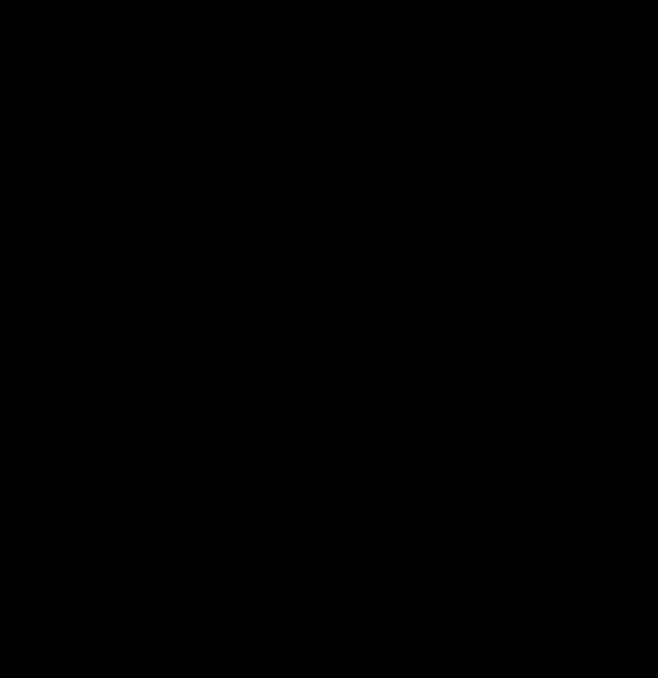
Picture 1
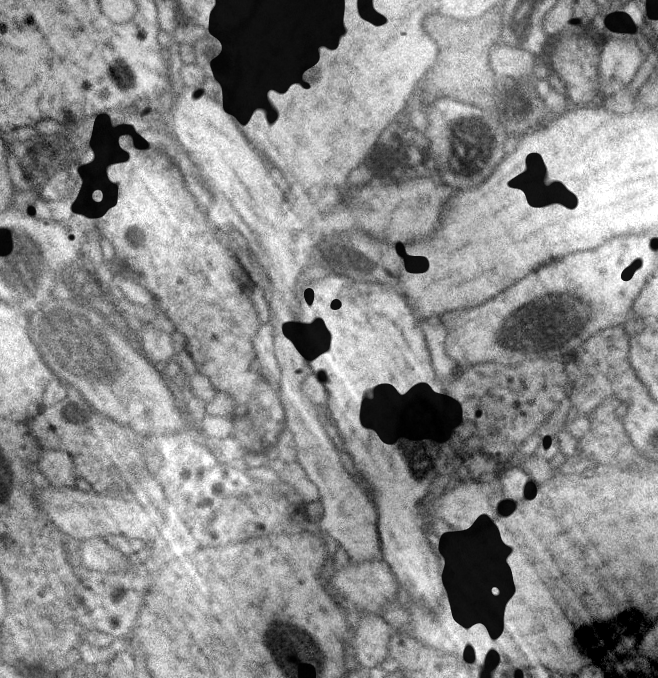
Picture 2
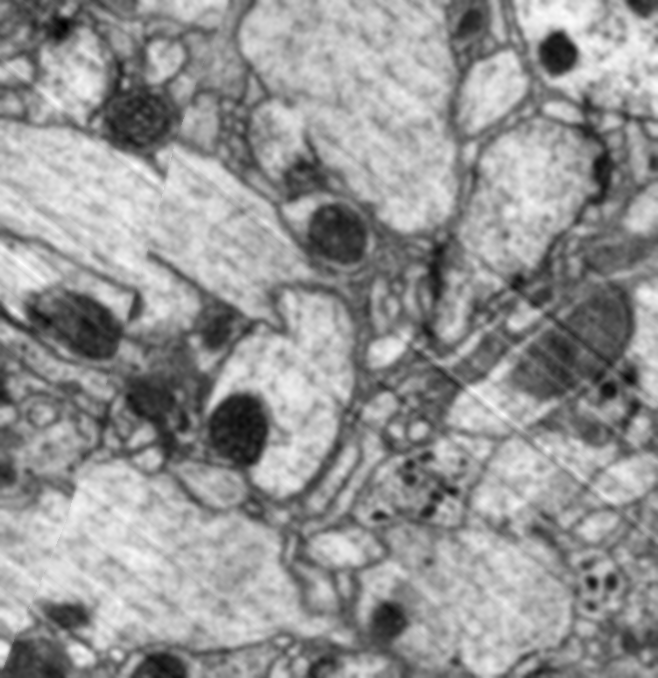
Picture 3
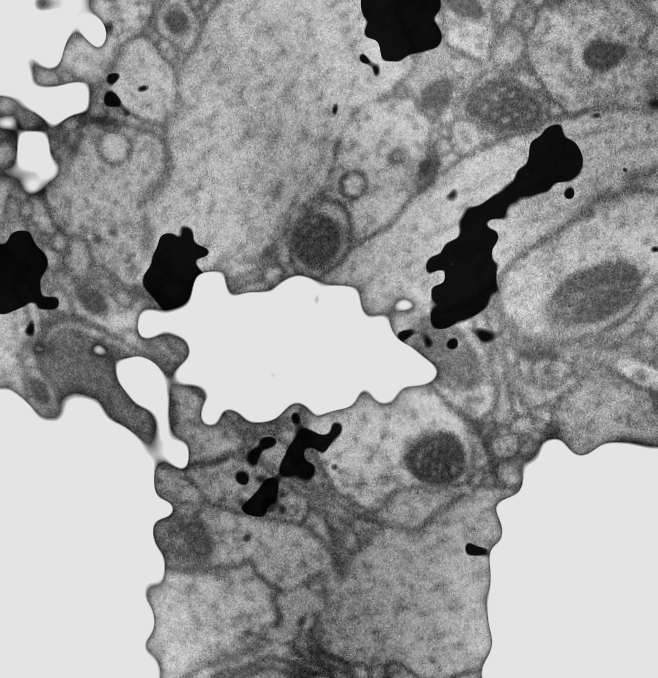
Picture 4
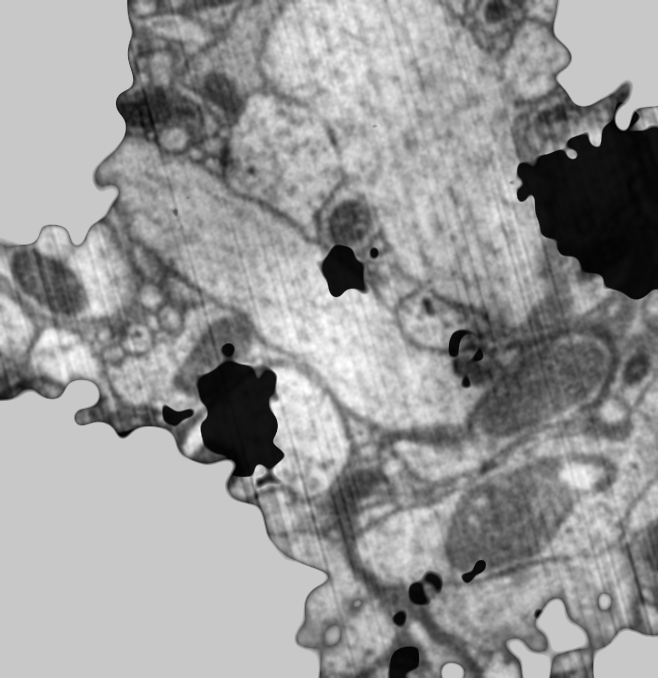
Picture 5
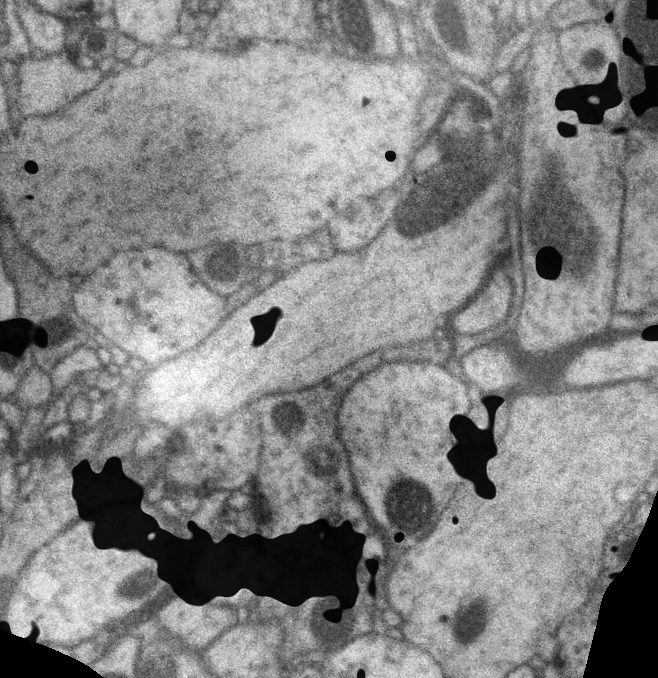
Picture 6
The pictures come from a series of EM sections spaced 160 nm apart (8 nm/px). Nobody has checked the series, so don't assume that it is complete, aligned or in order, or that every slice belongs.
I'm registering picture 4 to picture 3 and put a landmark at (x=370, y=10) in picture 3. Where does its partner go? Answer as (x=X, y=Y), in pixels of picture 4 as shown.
(x=294, y=28)

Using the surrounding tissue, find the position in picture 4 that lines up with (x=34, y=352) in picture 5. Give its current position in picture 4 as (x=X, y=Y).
(x=623, y=352)

